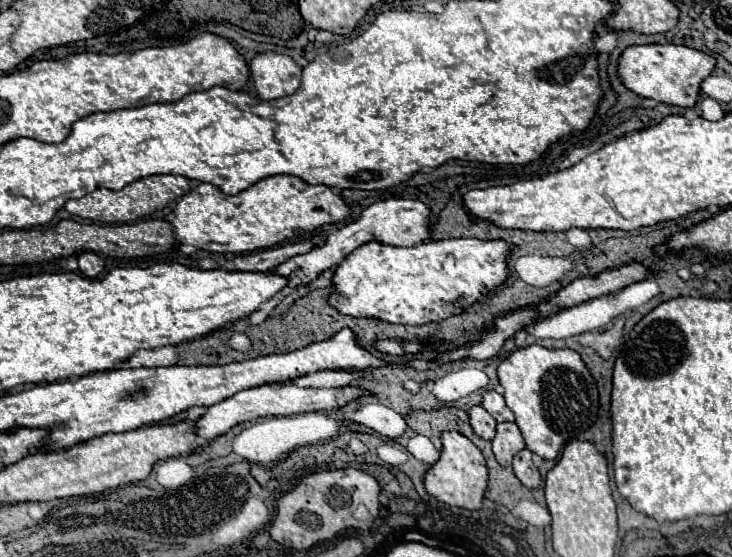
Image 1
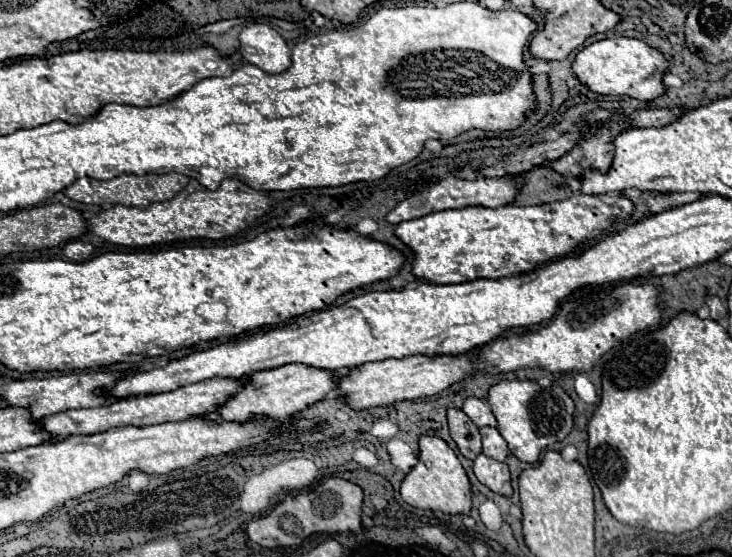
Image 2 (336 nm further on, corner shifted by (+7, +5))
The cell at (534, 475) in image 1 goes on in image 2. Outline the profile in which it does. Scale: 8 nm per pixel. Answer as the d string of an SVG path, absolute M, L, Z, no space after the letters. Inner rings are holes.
M479 454L475 458L475 476L481 484L485 484L487 488L491 488L497 494L503 496L511 496L513 494L513 486L511 486L511 474L509 474L509 466L505 462L493 460L485 454Z

